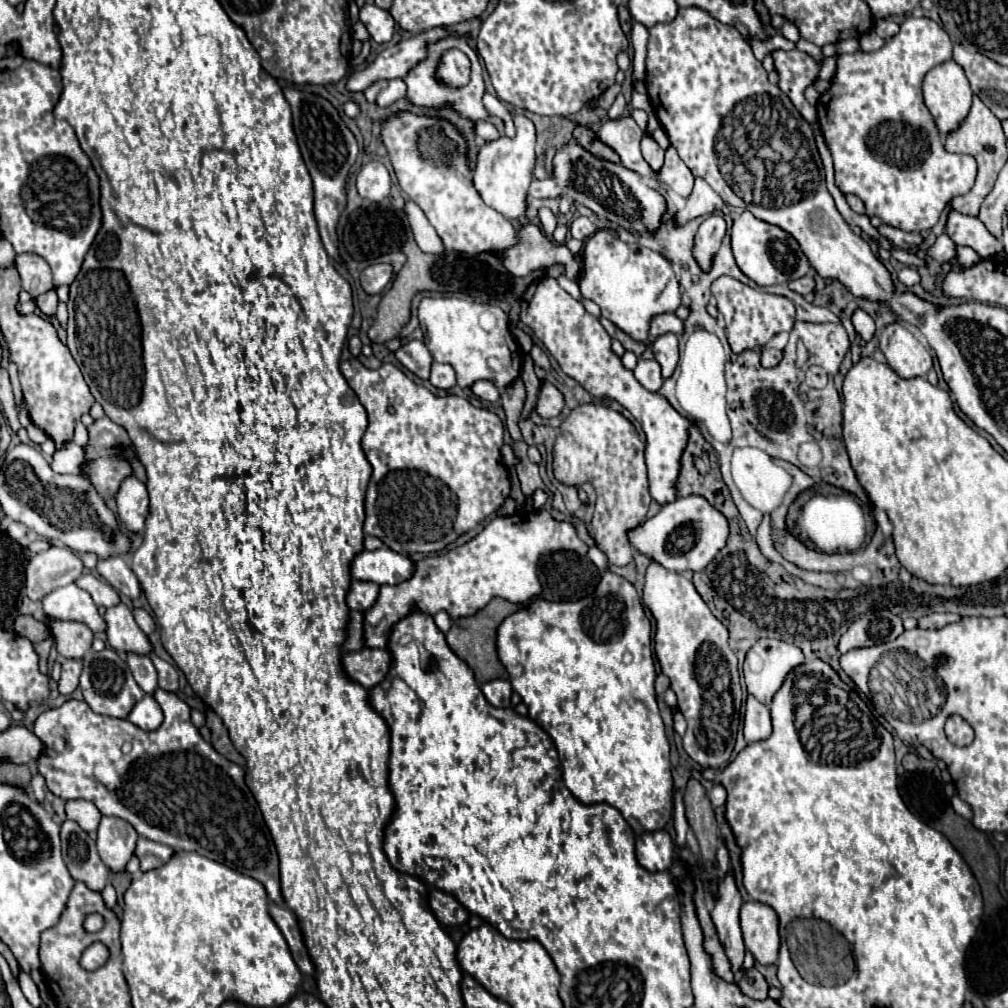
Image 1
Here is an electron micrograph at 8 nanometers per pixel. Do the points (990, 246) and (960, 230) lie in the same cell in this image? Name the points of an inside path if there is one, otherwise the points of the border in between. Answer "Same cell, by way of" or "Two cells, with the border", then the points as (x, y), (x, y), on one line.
Same cell, by way of (976, 230)

